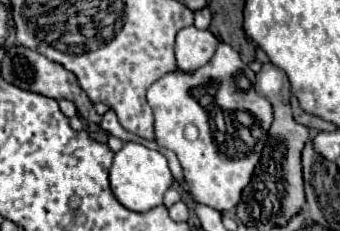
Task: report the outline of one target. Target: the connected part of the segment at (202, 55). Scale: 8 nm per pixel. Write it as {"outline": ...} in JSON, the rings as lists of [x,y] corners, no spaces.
{"outline":[[[196,26],[182,28],[176,36],[176,60],[178,68],[194,72],[204,66],[216,52],[218,38],[210,30],[198,30]]]}

